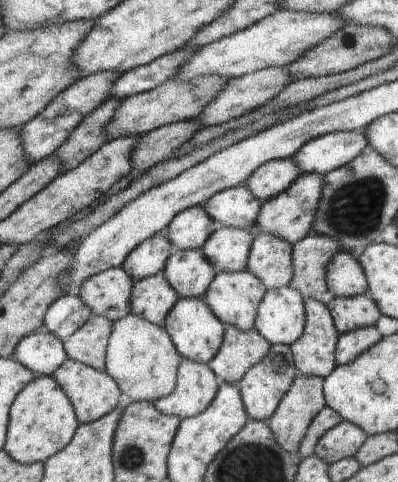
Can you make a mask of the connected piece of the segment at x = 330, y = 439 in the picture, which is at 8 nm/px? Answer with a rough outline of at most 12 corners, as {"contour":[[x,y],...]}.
{"contour":[[343,420],[320,438],[312,455],[329,466],[354,457],[367,436]]}

